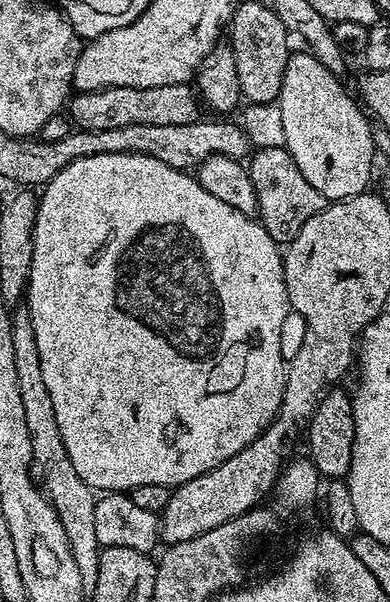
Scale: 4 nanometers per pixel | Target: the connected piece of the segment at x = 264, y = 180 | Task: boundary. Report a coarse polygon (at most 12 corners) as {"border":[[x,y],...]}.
{"border":[[287,147],[251,156],[259,222],[277,245],[325,207]]}

